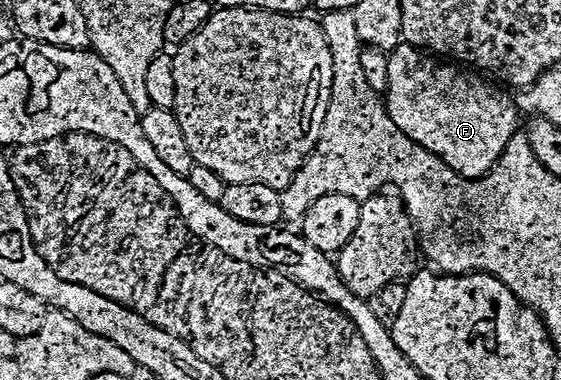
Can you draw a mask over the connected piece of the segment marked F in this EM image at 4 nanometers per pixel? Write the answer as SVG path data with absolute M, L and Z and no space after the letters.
M397 45L388 53L388 61L386 108L392 122L465 179L479 179L491 171L518 131L513 94L479 72L437 59L413 45Z

